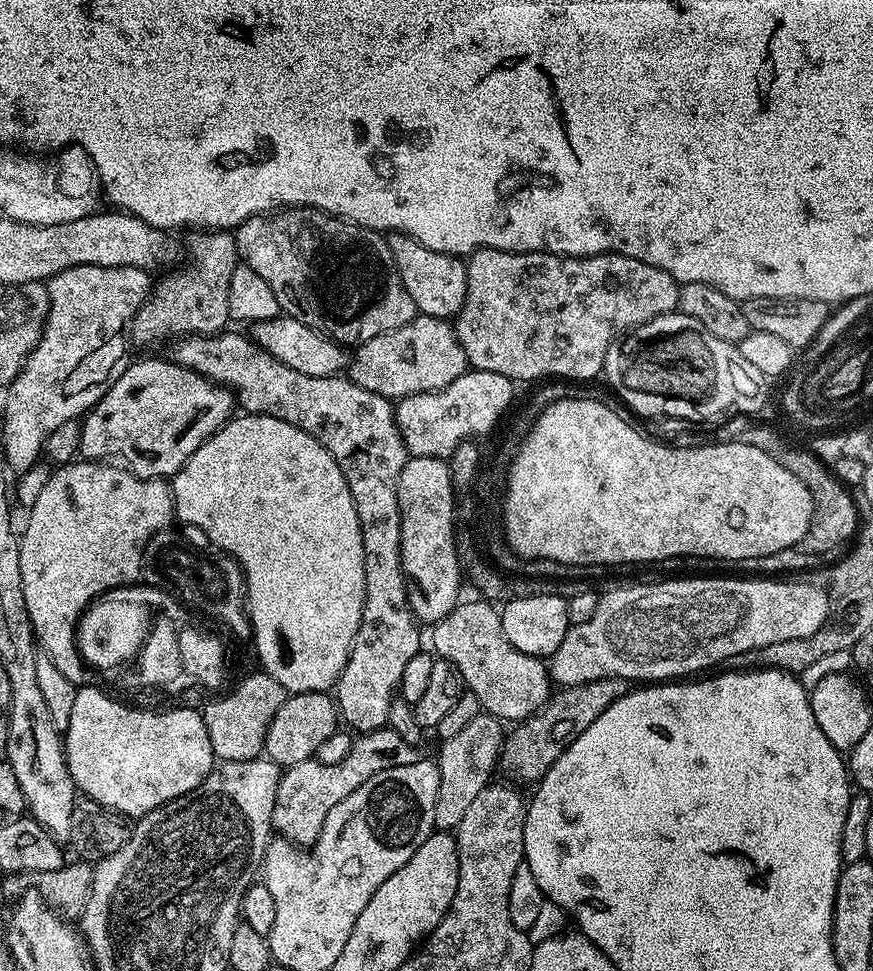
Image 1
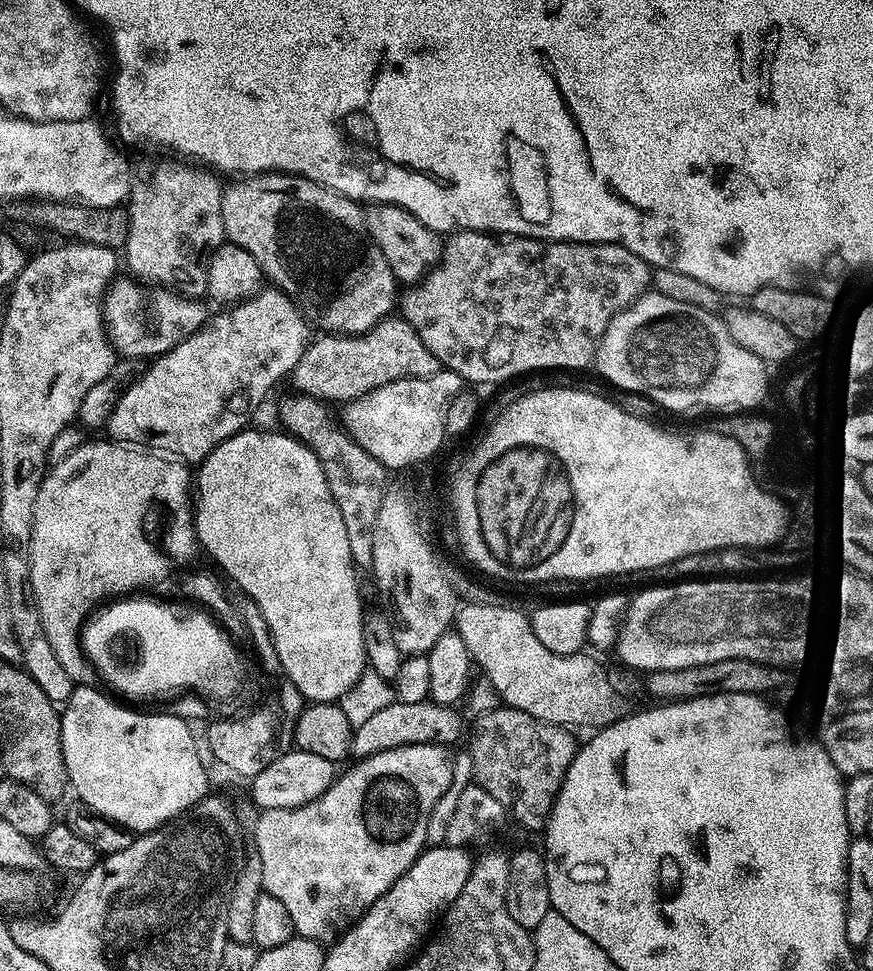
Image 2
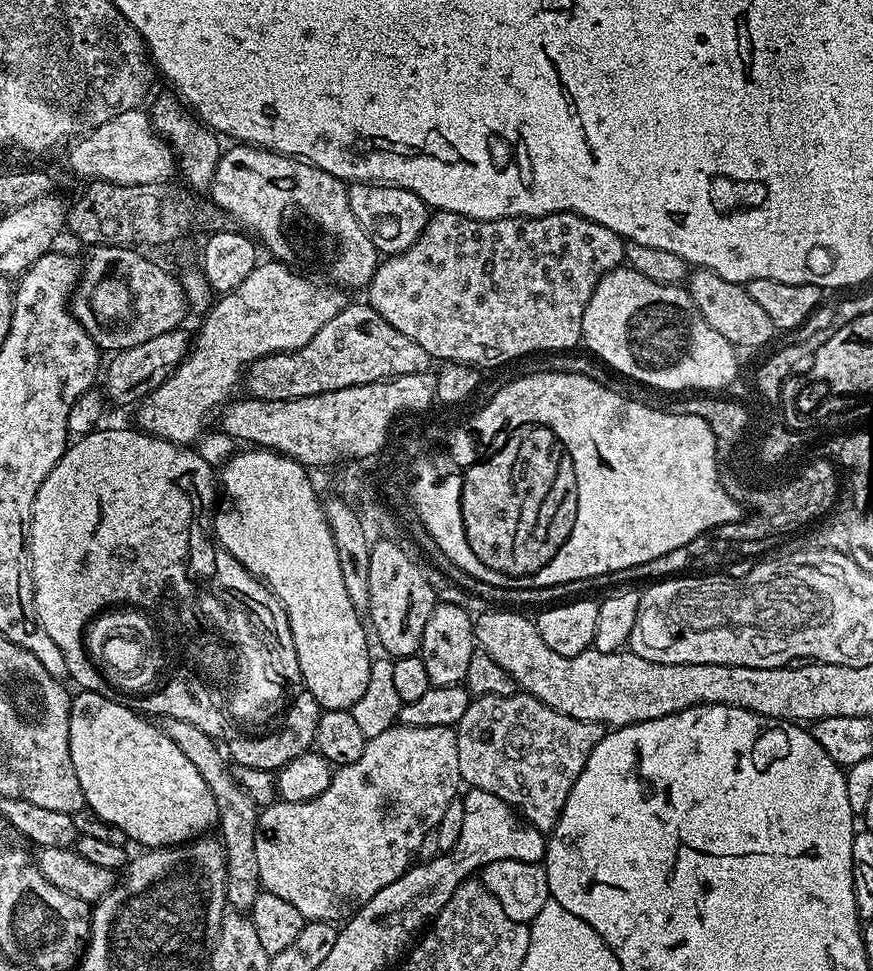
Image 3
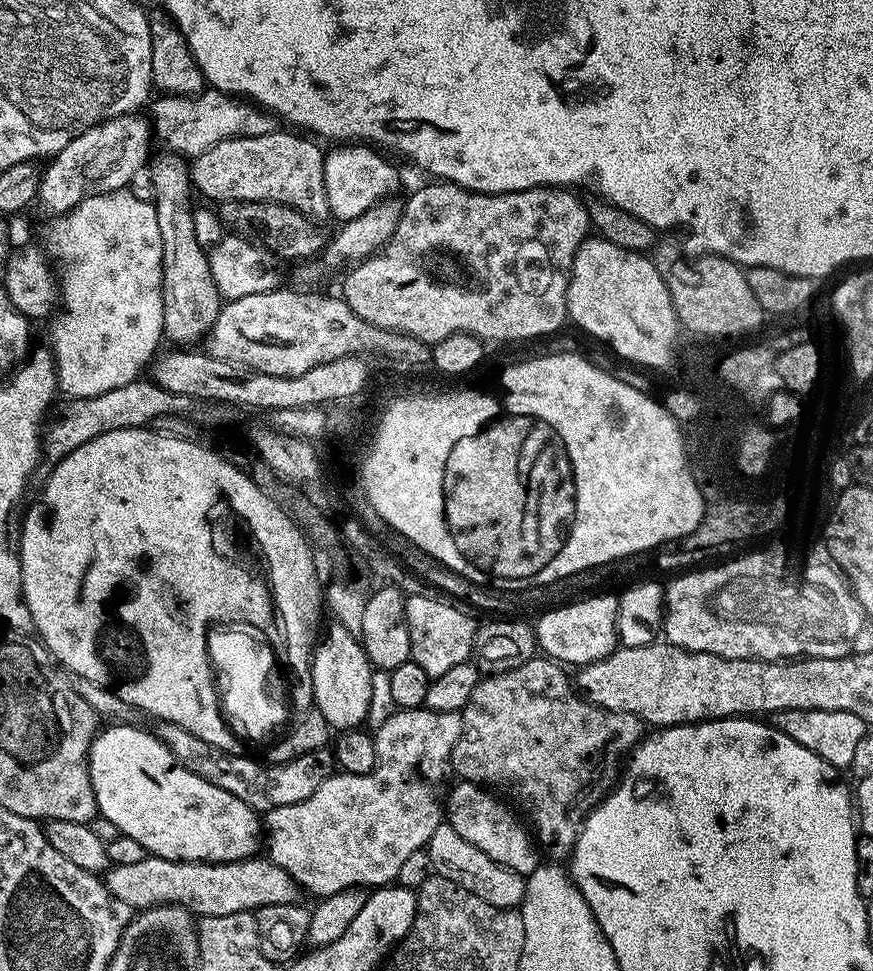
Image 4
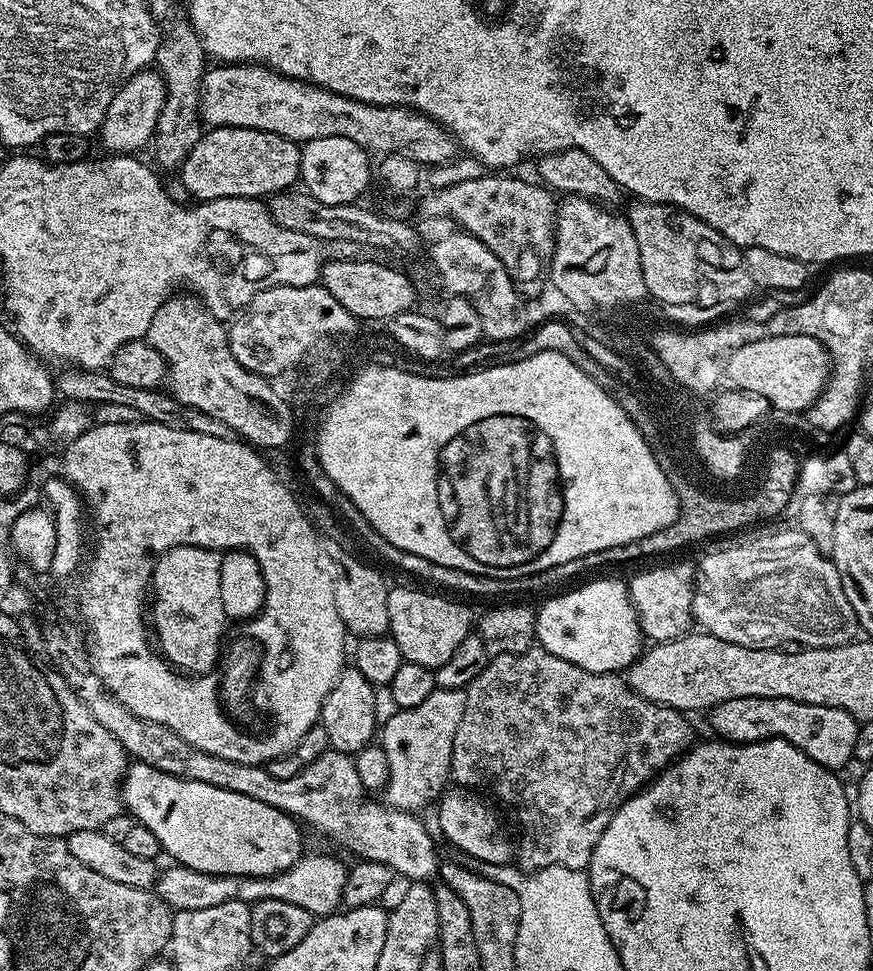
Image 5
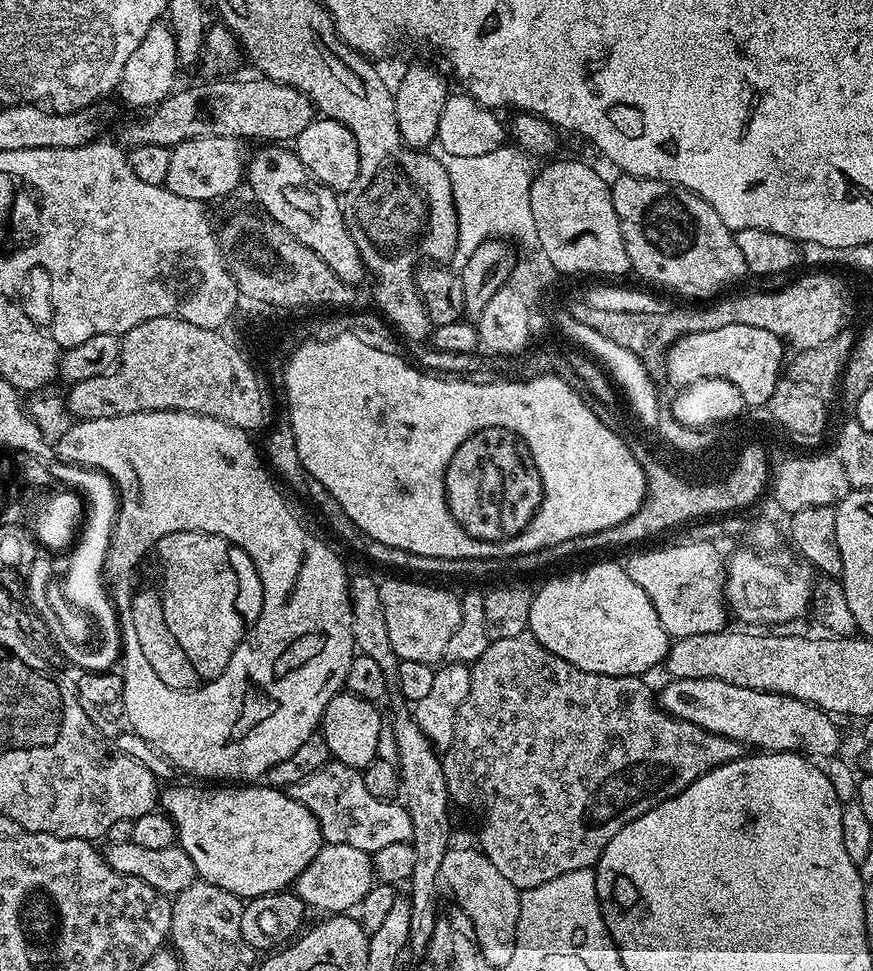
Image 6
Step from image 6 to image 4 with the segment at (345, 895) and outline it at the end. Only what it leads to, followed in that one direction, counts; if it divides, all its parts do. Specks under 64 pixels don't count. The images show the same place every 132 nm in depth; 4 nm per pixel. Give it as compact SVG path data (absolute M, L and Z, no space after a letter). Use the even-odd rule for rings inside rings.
M150 854L133 865L111 865L102 879L116 900L126 902L134 910L158 904L180 904L197 917L253 913L268 905L295 904L300 898L298 886L286 870L262 856L232 863L210 864L182 863Z

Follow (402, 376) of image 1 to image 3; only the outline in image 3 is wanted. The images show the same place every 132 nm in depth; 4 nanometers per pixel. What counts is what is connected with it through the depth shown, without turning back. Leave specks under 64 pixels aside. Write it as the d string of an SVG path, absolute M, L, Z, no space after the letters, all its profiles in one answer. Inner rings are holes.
M350 302L306 346L293 352L275 352L272 356L263 356L249 364L242 376L243 387L248 387L247 395L257 400L289 400L306 398L314 394L326 394L330 390L342 390L346 386L369 384L379 380L391 380L393 376L409 376L415 372L426 372L430 368L430 358L418 342L406 338L402 330L394 330L386 318L382 318L367 302Z

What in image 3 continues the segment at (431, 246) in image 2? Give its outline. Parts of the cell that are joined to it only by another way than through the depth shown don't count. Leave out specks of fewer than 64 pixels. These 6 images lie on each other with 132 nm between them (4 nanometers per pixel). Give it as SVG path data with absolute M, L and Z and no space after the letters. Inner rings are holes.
M356 182L349 187L348 198L354 218L358 218L359 225L369 236L376 251L385 257L405 252L423 234L430 219L430 209L422 202L422 198L410 190L399 188L397 184Z

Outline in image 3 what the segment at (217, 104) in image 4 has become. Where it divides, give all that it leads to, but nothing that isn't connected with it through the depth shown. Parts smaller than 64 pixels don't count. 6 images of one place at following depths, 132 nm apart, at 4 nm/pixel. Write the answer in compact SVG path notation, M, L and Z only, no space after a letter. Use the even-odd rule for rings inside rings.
M140 108L119 111L114 118L102 122L92 132L85 132L71 145L68 152L68 164L80 176L89 176L92 182L106 184L162 184L173 179L177 173L176 157L169 144L166 143L152 126L149 113Z

